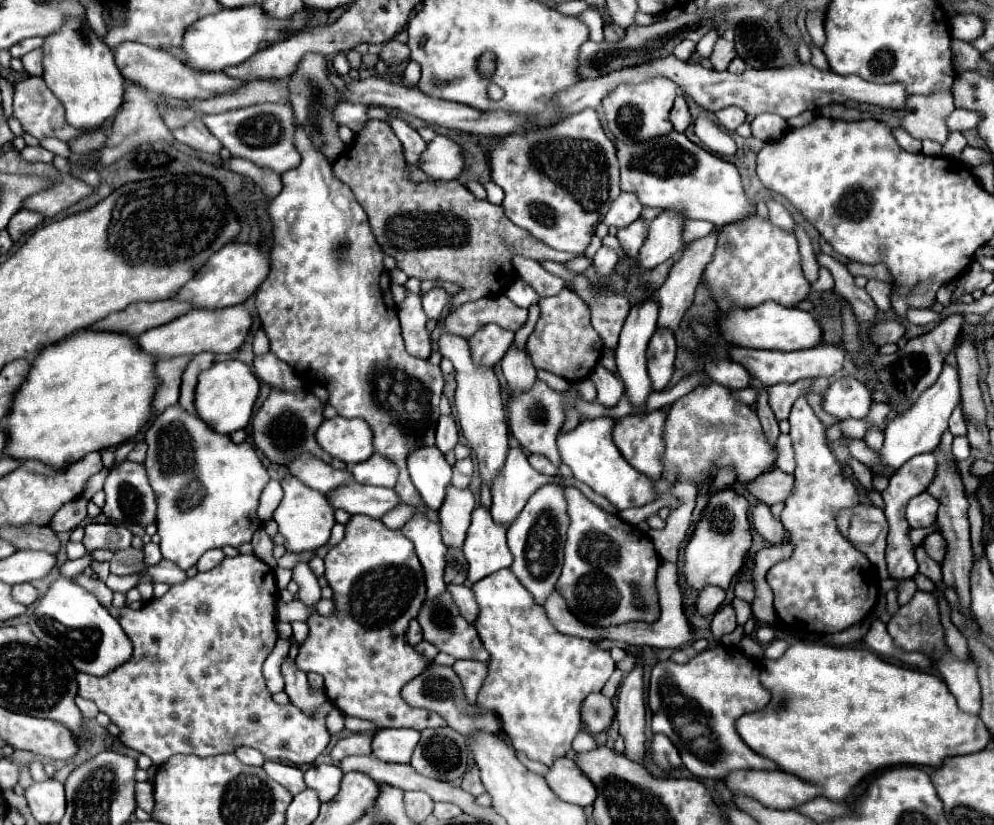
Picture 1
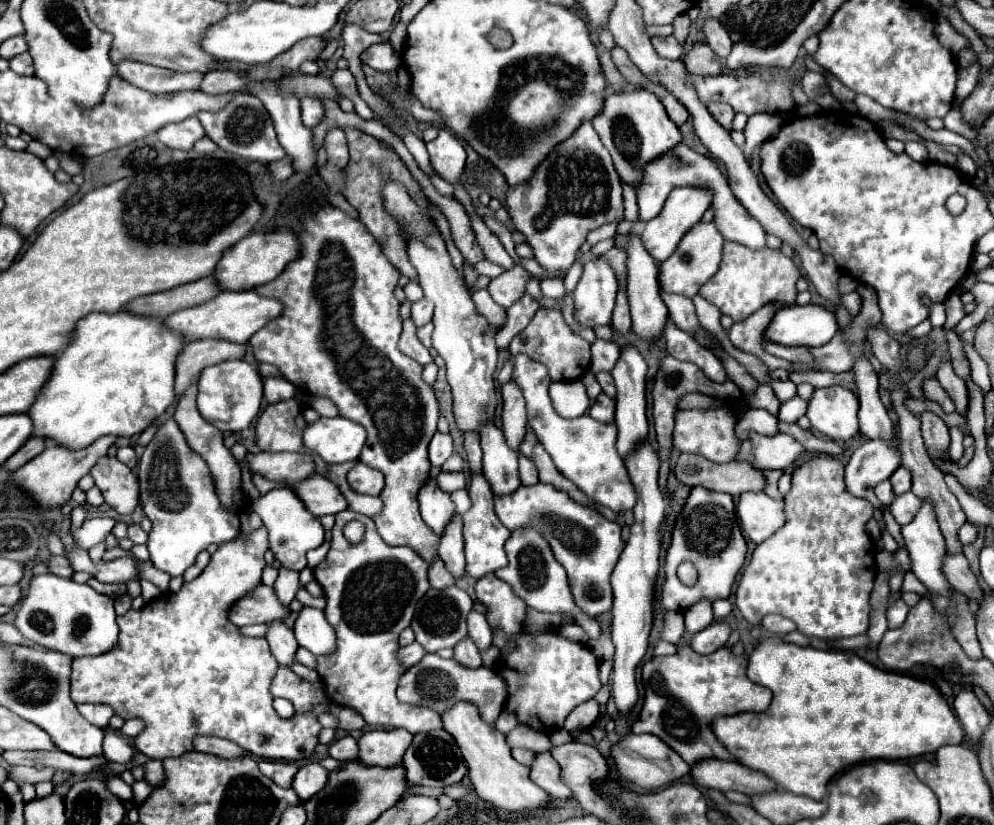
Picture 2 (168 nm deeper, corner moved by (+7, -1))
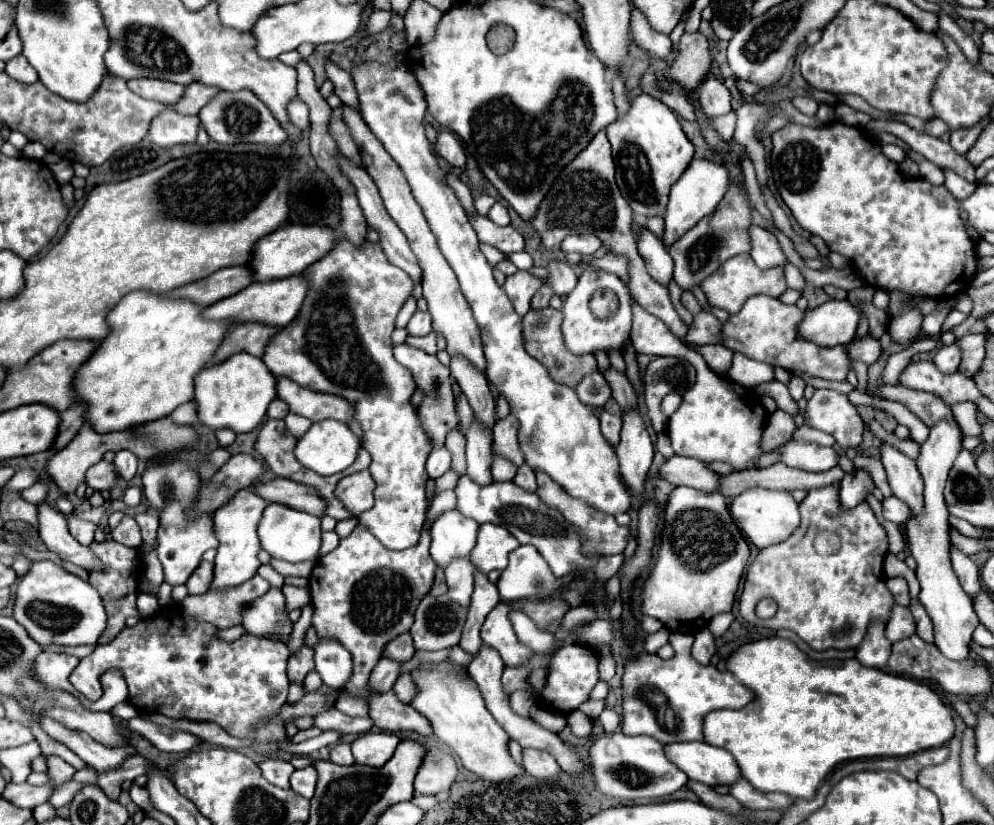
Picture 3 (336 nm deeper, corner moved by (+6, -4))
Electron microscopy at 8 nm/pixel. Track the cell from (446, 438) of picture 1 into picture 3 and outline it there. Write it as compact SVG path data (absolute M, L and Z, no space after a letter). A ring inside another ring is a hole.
M444 446L442 448L434 448L426 460L426 472L430 478L438 478L442 476L448 468L450 468L450 462L452 462L452 454L450 450L446 450Z

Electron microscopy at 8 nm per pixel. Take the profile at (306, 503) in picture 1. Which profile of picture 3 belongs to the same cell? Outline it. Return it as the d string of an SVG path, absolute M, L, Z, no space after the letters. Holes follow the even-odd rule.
M270 502L264 510L264 516L260 520L258 526L258 536L262 542L262 548L278 560L286 560L286 562L304 562L304 560L316 560L318 558L318 550L320 550L320 518L294 510L286 504L278 504L278 502Z

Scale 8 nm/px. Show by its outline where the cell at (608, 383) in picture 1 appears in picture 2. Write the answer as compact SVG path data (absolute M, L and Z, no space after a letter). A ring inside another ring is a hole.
M599 395L595 403L589 409L589 415L599 421L599 423L613 423L615 421L615 401L609 399L607 395Z

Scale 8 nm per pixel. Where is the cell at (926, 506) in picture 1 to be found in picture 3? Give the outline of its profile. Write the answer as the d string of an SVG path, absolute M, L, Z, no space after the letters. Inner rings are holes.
M890 496L890 498L886 498L882 502L882 516L886 520L902 526L912 516L912 510L910 510L910 506L904 500L900 500L896 496Z

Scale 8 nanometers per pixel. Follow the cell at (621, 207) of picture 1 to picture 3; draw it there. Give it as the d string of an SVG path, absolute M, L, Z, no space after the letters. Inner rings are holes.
M578 234L578 236L568 236L562 242L564 252L580 252L584 256L594 254L602 246L602 240L596 234Z

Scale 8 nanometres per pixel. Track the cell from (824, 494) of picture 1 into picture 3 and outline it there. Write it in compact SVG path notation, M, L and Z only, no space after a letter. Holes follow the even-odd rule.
M832 484L832 486L806 492L806 498L800 502L802 524L798 526L798 530L794 530L794 534L788 540L760 550L760 554L754 558L754 562L748 568L744 588L740 594L740 616L748 624L764 626L772 630L788 628L796 632L812 650L858 648L866 634L868 622L872 618L888 620L890 608L894 604L894 598L886 588L886 576L884 576L884 556L888 552L886 532L878 524L868 502L862 502L856 508L844 510L840 504L838 490L840 490L840 484L836 486ZM762 598L772 598L778 604L778 612L770 620L760 620L754 612L756 604ZM846 624L850 624L850 632L842 634L842 628Z

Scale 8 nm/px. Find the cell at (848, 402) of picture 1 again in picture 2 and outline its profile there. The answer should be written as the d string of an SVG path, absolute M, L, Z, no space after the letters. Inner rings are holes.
M823 387L815 389L807 417L815 429L825 433L833 441L847 441L859 433L857 423L859 403L853 391L847 387Z

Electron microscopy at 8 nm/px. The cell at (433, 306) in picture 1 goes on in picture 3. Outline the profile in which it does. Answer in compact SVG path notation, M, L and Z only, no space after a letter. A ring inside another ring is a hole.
M416 310L406 328L408 328L408 334L410 336L424 336L424 334L428 334L432 330L430 328L430 312Z

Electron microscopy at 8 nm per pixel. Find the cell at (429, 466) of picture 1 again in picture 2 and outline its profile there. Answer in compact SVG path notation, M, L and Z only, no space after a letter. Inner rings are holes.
M427 479L419 491L419 505L423 521L437 533L437 537L443 535L447 523L451 523L451 519L457 515L449 493L441 491L431 479Z

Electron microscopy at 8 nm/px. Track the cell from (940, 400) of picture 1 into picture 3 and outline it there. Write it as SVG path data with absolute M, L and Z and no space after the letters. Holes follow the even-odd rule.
M856 468L854 472L844 474L844 478L840 482L840 504L850 510L850 508L858 506L860 502L864 502L866 496L872 494L874 488L876 486L874 486L870 472L864 468Z

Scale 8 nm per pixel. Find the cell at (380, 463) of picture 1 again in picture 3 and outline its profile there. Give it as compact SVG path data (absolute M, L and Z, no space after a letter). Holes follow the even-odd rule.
M368 470L344 476L336 486L336 496L344 502L344 506L354 514L362 514L364 510L374 506L374 488L376 482L372 480Z

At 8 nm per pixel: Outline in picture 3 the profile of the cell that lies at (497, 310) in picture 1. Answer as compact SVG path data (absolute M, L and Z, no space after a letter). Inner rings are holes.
M430 332L430 334L422 336L422 338L412 338L412 336L408 336L406 344L416 346L416 348L422 348L422 350L428 352L428 354L436 354L436 334L434 334L434 332Z

